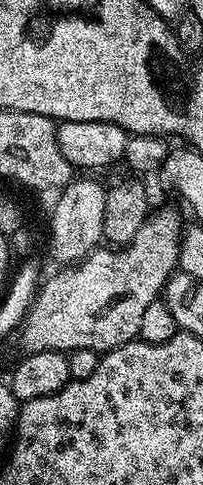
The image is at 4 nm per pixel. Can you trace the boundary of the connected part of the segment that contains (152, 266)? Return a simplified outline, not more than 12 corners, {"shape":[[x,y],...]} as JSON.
{"shape":[[184,220],[41,281],[22,352],[105,354],[138,336],[178,268]]}

